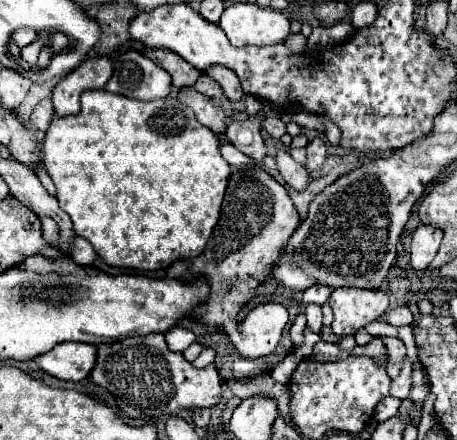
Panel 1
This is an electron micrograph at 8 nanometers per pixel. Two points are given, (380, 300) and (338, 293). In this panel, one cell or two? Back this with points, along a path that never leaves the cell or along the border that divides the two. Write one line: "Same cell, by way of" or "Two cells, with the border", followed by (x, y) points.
Same cell, by way of (359, 297)

